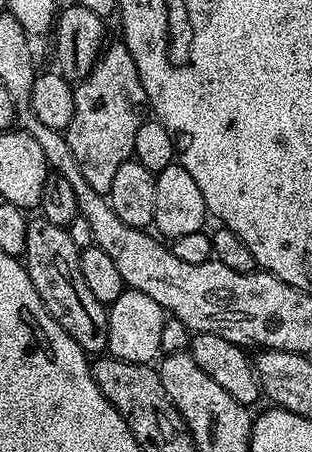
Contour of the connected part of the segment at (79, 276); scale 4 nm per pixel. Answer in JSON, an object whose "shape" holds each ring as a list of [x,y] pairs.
{"shape":[[[41,214],[35,215],[35,220],[34,217],[27,219],[24,263],[28,278],[32,278],[32,286],[36,286],[36,294],[40,294],[40,302],[44,302],[44,310],[52,314],[55,322],[87,354],[102,354],[108,349],[110,314],[107,305],[98,301],[93,286],[86,281],[80,257],[80,251],[66,228],[56,226],[56,222],[48,222],[48,218]]]}

